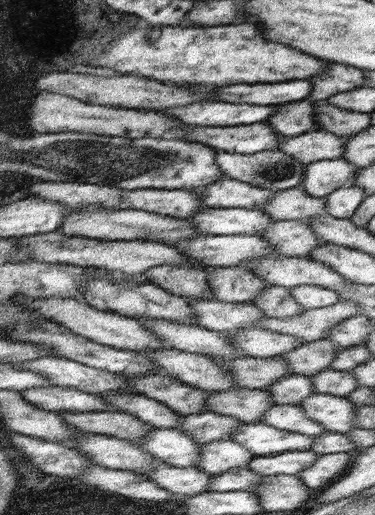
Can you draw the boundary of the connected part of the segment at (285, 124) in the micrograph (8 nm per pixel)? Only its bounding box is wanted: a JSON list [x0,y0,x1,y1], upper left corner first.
[265,99,317,137]

